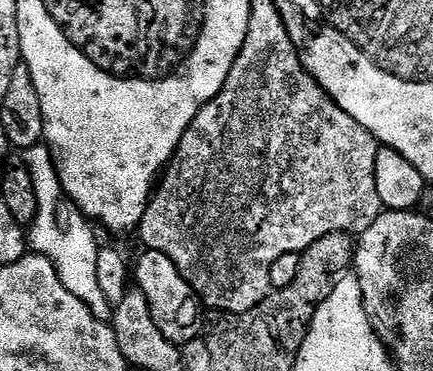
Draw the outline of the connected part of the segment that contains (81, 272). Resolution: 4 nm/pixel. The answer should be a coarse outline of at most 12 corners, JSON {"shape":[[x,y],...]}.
{"shape":[[23,149],[36,195],[31,251],[62,286],[111,321],[96,236],[62,190],[52,150]]}

